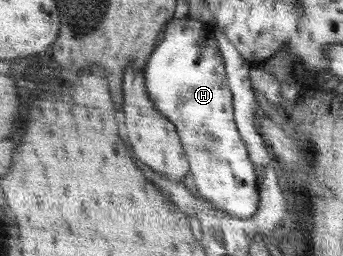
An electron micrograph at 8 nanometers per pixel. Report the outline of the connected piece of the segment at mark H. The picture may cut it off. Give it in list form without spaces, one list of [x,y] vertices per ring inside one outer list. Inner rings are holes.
[[[186,17],[173,19],[164,31],[163,39],[155,48],[145,67],[146,91],[159,113],[171,121],[182,136],[183,147],[189,156],[190,172],[197,184],[199,193],[207,201],[213,201],[231,216],[253,218],[258,211],[261,197],[258,195],[259,179],[256,176],[253,160],[250,159],[249,148],[245,138],[237,133],[238,127],[233,123],[231,109],[231,90],[229,77],[226,75],[226,64],[221,53],[221,45],[217,45],[215,35],[205,29],[200,21]]]

